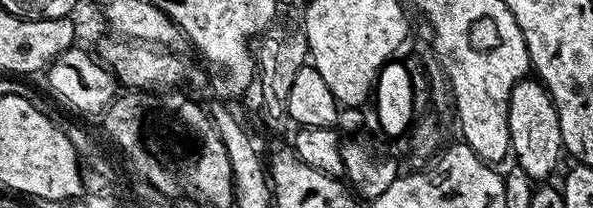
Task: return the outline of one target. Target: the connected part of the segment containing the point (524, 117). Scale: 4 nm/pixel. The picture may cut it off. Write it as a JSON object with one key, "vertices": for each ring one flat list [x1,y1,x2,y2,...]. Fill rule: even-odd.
{"vertices":[[523,79,516,83,510,96,508,119,506,126,510,128,510,147,515,157,517,168,530,176,531,182,542,183,564,157,562,136,560,135,560,119,545,85,537,79]]}

